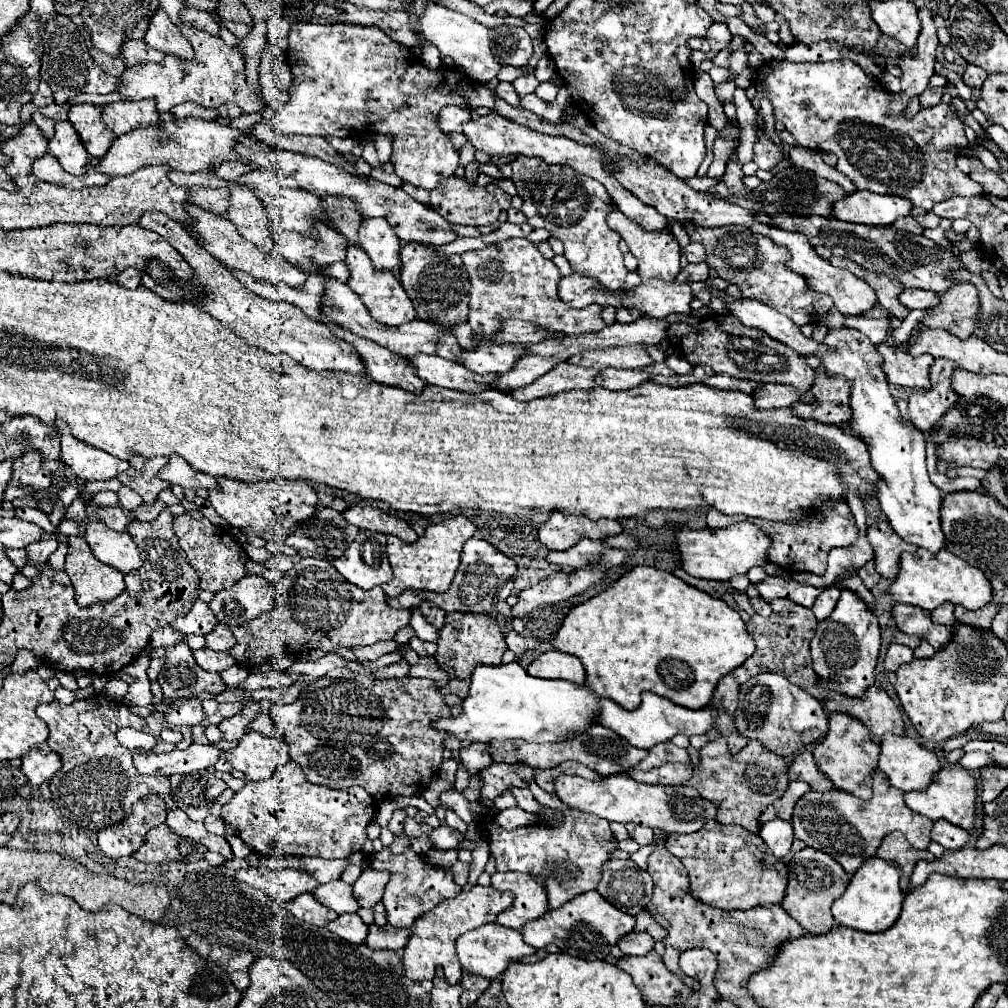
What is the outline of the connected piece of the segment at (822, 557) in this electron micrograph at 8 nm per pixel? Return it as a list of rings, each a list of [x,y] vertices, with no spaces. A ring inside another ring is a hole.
[[[830,502],[822,510],[818,510],[818,514],[814,514],[812,518],[808,518],[800,524],[784,524],[784,522],[772,522],[772,520],[750,518],[743,515],[726,516],[726,514],[720,514],[714,508],[708,508],[708,512],[706,512],[708,528],[724,528],[724,526],[736,524],[740,520],[751,522],[768,532],[768,536],[772,538],[772,546],[768,550],[768,560],[772,564],[792,572],[792,574],[802,572],[802,570],[804,572],[814,572],[814,574],[824,574],[826,566],[828,566],[826,564],[828,552],[832,548],[848,546],[858,538],[858,528],[854,524],[854,516],[852,516],[846,502]]]

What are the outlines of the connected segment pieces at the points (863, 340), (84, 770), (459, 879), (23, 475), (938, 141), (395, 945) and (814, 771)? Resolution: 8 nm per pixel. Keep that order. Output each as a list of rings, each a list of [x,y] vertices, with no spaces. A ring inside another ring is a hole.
[[[854,328],[832,330],[824,342],[830,348],[822,354],[822,364],[828,374],[840,374],[852,382],[850,428],[868,444],[872,466],[882,476],[876,482],[876,492],[884,514],[904,542],[926,548],[932,556],[938,554],[944,548],[944,532],[940,528],[942,494],[928,478],[924,434],[900,418],[896,402],[888,392],[888,380],[882,372],[882,356],[862,332]]]
[[[98,694],[96,698],[90,698],[90,700],[76,700],[72,704],[60,704],[54,700],[50,704],[38,706],[36,714],[50,728],[48,746],[54,752],[58,752],[60,756],[64,756],[62,768],[58,770],[54,780],[50,782],[52,800],[56,802],[56,806],[60,808],[64,818],[76,822],[78,826],[82,824],[82,828],[92,828],[92,824],[96,824],[94,818],[98,818],[98,814],[94,810],[94,804],[98,806],[98,812],[102,812],[102,818],[106,816],[106,822],[102,820],[102,824],[114,826],[114,822],[122,822],[122,814],[126,814],[126,810],[130,810],[130,802],[140,800],[146,794],[160,792],[160,790],[162,790],[162,796],[166,796],[170,790],[170,780],[166,776],[138,774],[138,770],[132,766],[134,750],[120,746],[116,740],[118,728],[132,726],[136,730],[148,732],[154,738],[158,738],[154,752],[184,750],[193,742],[190,726],[176,728],[183,736],[179,743],[162,742],[160,732],[164,729],[172,729],[172,725],[164,720],[162,712],[152,712],[150,716],[142,718],[142,716],[132,714],[128,710],[128,706],[124,706],[118,700],[108,698],[106,694]],[[120,798],[124,798],[124,800],[120,800]],[[120,804],[122,804],[122,808],[120,808]]]
[[[460,860],[450,868],[450,872],[452,872],[452,876],[454,876],[454,882],[456,882],[458,886],[466,886],[466,884],[468,884],[468,868],[470,868],[470,864],[460,862]]]
[[[26,452],[12,464],[12,480],[10,486],[28,486],[36,492],[50,488],[52,476],[42,468],[40,452]]]
[[[786,60],[766,62],[758,70],[754,108],[760,108],[760,100],[766,98],[774,106],[774,116],[784,124],[784,128],[794,136],[798,146],[818,148],[820,152],[834,152],[838,156],[836,170],[846,174],[858,190],[870,190],[876,194],[894,194],[908,198],[914,206],[932,210],[936,202],[950,196],[980,196],[982,186],[966,178],[956,168],[956,148],[968,146],[964,124],[956,118],[950,104],[938,104],[934,108],[922,108],[914,120],[906,120],[904,114],[888,116],[890,92],[882,84],[864,74],[864,70],[852,60],[832,60],[832,62],[806,62],[790,64]]]
[[[390,924],[386,926],[370,926],[370,934],[366,938],[366,946],[374,948],[374,950],[402,950],[410,938],[410,930],[404,928],[394,928]]]
[[[810,750],[800,752],[792,766],[788,768],[788,780],[802,780],[810,786],[810,790],[818,790],[818,792],[830,792],[834,788],[834,784],[830,780],[824,778],[824,774],[818,772],[818,766],[814,762],[814,756]]]

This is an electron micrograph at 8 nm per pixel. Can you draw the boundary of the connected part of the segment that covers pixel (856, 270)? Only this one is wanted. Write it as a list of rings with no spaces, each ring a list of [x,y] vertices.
[[[830,258],[830,264],[836,268],[846,268],[850,270],[856,278],[862,278],[866,284],[870,284],[876,290],[878,302],[882,308],[886,308],[892,316],[898,320],[904,320],[908,316],[908,308],[898,302],[898,294],[904,290],[904,286],[896,278],[886,278],[884,274],[874,274],[870,270],[862,270],[862,266],[850,262],[848,258]]]

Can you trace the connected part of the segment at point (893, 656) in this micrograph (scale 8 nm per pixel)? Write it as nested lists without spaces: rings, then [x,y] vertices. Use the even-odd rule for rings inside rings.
[[[892,644],[892,646],[888,648],[886,658],[884,658],[884,666],[886,666],[888,672],[896,672],[898,666],[908,664],[910,660],[914,660],[914,654],[912,654],[910,648],[906,648],[906,646],[902,646],[902,644]]]

